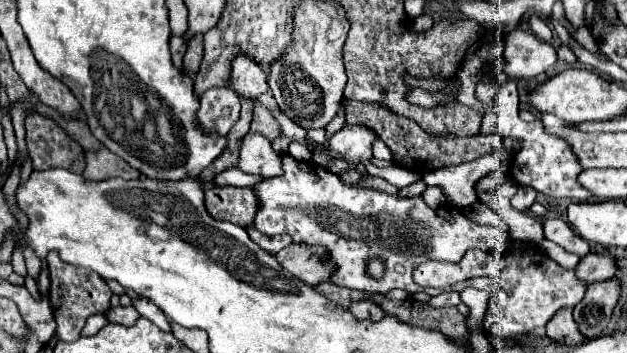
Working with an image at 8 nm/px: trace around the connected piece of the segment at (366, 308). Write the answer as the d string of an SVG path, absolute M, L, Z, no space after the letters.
M363 298L363 300L357 300L351 304L349 308L351 312L355 312L355 316L359 320L381 320L385 316L385 312L375 304L375 300L371 298Z

